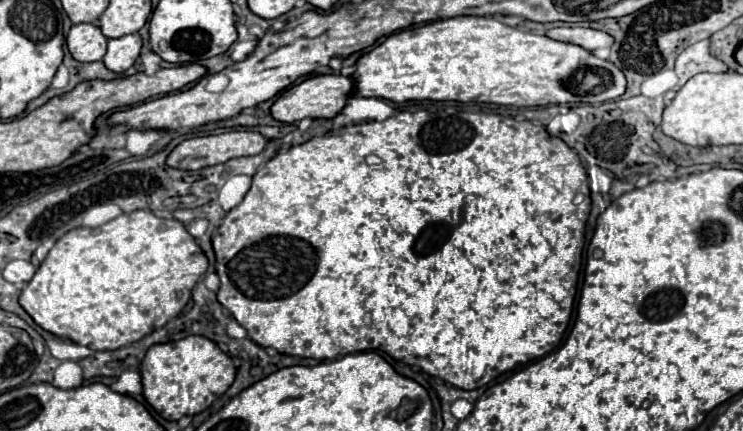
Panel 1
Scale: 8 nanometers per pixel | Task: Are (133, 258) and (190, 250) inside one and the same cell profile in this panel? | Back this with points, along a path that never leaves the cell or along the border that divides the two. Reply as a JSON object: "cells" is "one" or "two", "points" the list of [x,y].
{"cells":"one","points":[[161,251]]}

